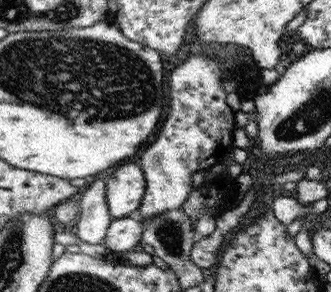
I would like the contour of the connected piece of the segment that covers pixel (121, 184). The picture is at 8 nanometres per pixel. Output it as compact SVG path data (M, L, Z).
M136 163L116 166L106 180L106 200L113 219L135 216L146 190L143 170Z

